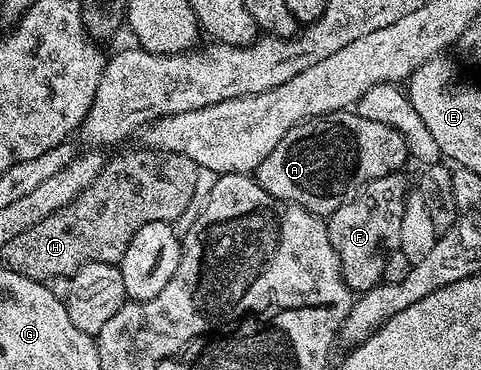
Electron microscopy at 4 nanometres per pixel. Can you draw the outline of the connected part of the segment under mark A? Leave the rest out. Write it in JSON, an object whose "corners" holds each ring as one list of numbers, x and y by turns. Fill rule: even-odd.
{"corners":[[354,111,327,112,324,116,313,116,310,120,295,124,269,150,257,168,254,169,254,179,259,185,274,196,276,200,285,200,288,204,301,206,307,212,313,212,320,218,330,217,342,206,343,201,354,196,364,184,382,176,389,176,400,171,399,167,409,160,407,143,403,135,381,122,373,122,355,115]]}

